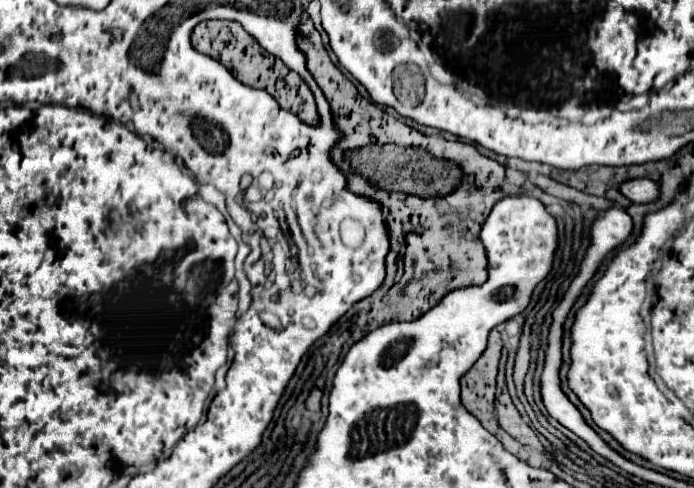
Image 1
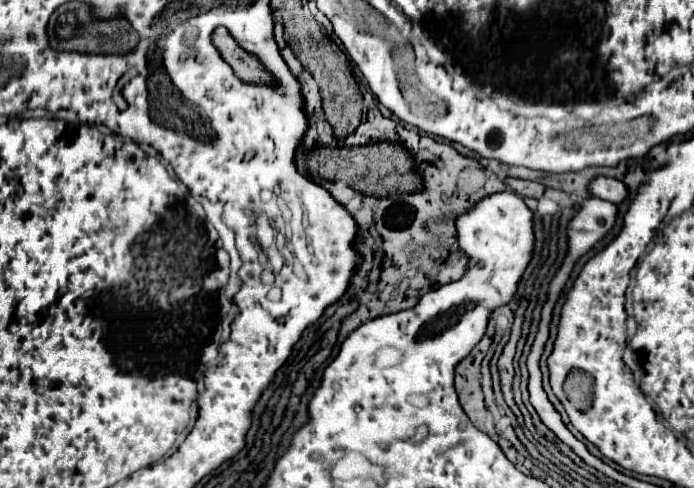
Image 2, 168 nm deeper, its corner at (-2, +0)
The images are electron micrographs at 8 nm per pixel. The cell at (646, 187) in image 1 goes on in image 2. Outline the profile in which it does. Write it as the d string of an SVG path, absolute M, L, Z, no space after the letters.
M605 176L593 178L589 182L587 190L593 198L601 198L601 200L607 200L607 202L613 202L613 204L621 204L627 196L627 188L625 188L623 182L619 182L615 178L605 178Z

